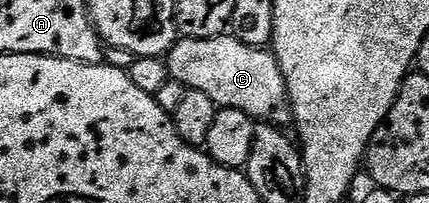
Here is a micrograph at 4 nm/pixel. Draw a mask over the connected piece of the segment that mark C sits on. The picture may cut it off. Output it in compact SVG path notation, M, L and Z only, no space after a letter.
M228 33L217 38L182 37L169 50L167 65L172 81L211 96L218 108L238 110L261 124L290 125L289 93L272 49L248 46Z

